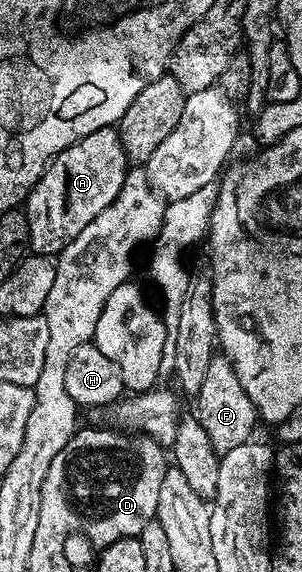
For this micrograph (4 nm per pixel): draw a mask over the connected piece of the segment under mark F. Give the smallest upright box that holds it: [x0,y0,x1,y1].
[194,355,258,454]

